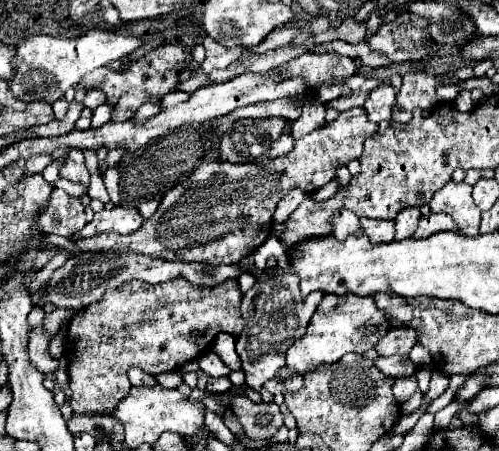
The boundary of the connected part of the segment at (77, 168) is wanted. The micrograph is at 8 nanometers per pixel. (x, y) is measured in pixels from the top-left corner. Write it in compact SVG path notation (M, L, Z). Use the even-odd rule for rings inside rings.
M71 149L67 153L65 163L61 165L61 177L71 179L71 181L79 181L79 177L89 177L83 153L79 149Z

